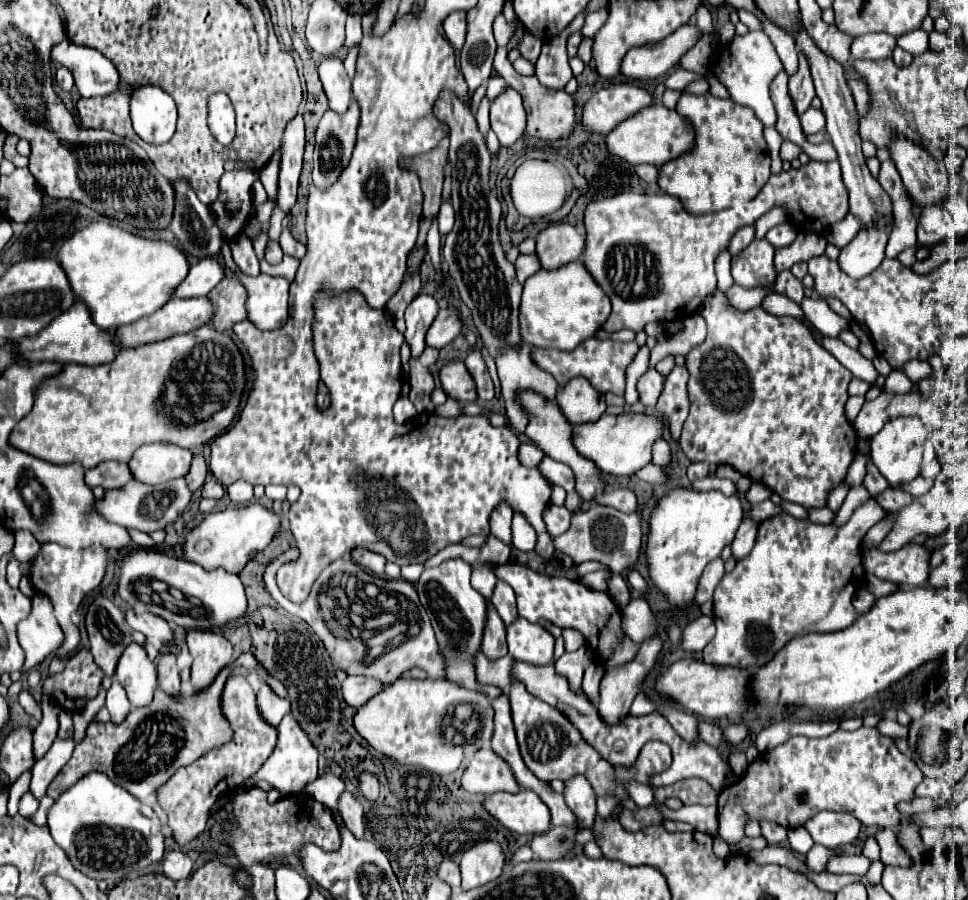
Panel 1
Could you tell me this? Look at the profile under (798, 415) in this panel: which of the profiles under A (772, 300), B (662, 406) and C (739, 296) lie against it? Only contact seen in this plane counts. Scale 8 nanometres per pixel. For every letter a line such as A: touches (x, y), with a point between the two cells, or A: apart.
A: touches (778, 315)
B: touches (688, 401)
C: touches (736, 306)

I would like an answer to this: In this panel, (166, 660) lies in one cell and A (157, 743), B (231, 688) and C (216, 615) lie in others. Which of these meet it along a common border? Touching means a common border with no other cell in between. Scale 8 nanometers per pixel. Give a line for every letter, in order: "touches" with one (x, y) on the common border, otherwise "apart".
A: touches (168, 692)
B: apart
C: apart

